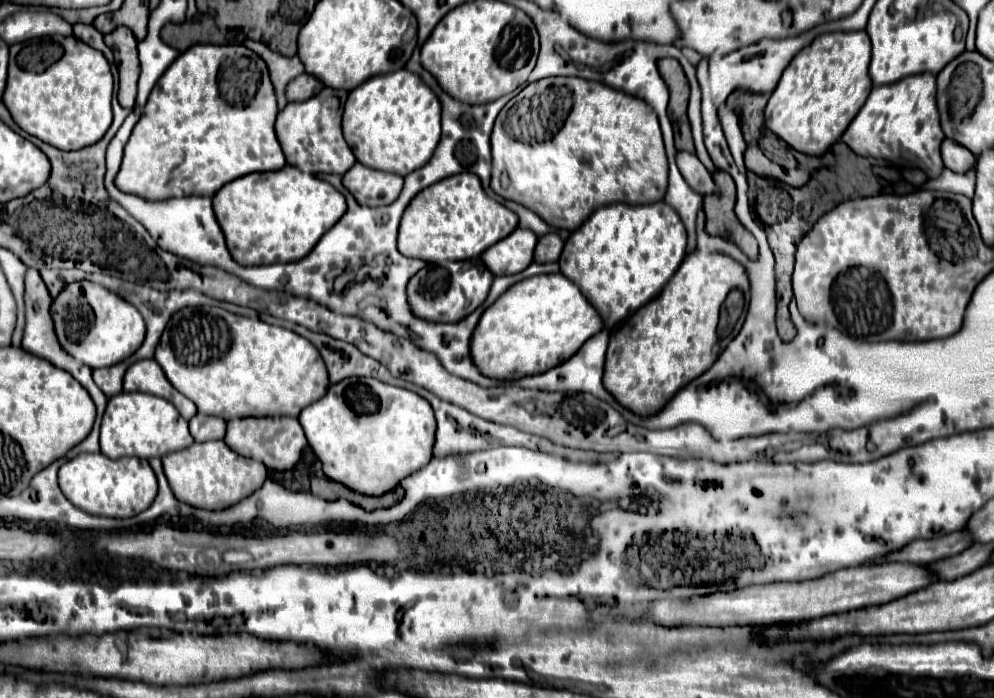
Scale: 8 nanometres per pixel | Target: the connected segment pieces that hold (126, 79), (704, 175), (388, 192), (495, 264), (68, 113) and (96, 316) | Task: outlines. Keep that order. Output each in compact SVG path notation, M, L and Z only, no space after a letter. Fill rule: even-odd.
M125 26L115 28L105 36L107 46L113 50L117 68L119 68L119 104L123 108L133 108L137 96L137 78L139 78L139 58L137 58L137 40L133 32Z
M679 152L677 154L677 166L683 174L683 178L687 180L687 184L699 192L699 194L711 194L715 190L715 184L713 184L713 178L709 174L709 170L701 164L701 160L691 154L691 152Z
M357 162L347 174L343 174L345 188L363 206L387 206L401 194L403 176L383 170L373 170Z
M517 228L507 238L487 248L481 260L495 276L517 274L533 262L535 242L537 242L537 234L533 230Z
M45 36L9 48L9 80L3 102L21 130L55 148L81 150L99 142L113 122L111 96L109 62L99 50L73 36Z
M89 280L63 286L59 296L53 298L51 318L63 350L67 350L67 354L91 368L113 366L115 362L129 358L145 338L145 322L139 310L135 310L135 306L131 306L119 294ZM83 320L93 322L89 328L85 328L87 324Z

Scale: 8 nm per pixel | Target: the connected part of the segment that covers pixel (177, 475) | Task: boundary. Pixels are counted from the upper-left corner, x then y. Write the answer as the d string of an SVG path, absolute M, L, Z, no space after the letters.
M211 440L203 444L195 442L189 448L165 454L161 460L173 494L195 508L229 508L241 498L253 494L267 478L267 468L261 462L239 456L223 440Z

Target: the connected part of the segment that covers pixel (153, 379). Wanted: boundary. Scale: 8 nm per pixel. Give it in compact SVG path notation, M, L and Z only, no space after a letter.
M139 360L131 364L123 378L123 390L143 390L147 394L159 394L159 398L167 398L171 404L175 404L179 414L183 414L183 418L187 420L191 420L197 414L195 404L171 386L171 382L167 380L167 376L155 360Z

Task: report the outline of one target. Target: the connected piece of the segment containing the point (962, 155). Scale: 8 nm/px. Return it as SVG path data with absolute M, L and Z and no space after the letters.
M945 138L943 144L941 144L941 158L943 158L943 164L949 170L959 172L959 174L967 172L975 164L973 154L965 146L961 146L961 144L957 144L955 140L949 140L949 138Z

